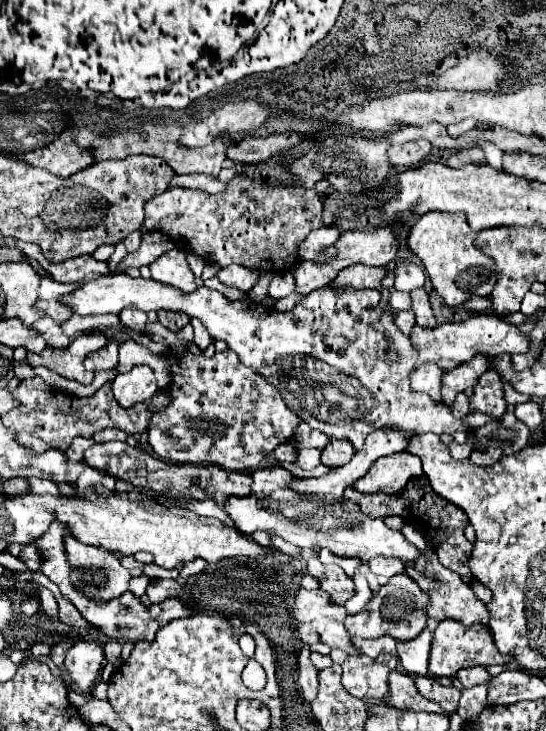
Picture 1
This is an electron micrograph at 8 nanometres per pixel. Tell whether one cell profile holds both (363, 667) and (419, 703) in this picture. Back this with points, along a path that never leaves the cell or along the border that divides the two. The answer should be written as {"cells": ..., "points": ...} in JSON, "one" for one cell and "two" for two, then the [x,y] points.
{"cells":"two","points":[[380,701],[382,696],[384,696],[384,694],[388,692],[387,681],[389,673],[391,671],[394,671],[396,668],[399,668]]}

